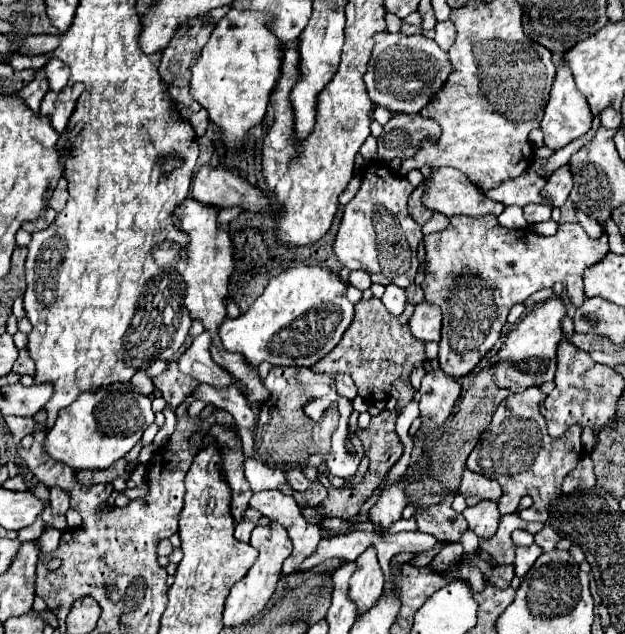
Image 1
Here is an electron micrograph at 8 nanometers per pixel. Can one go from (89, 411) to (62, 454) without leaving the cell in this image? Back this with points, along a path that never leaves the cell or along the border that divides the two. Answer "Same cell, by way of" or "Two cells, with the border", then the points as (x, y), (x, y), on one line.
Same cell, by way of (63, 455)

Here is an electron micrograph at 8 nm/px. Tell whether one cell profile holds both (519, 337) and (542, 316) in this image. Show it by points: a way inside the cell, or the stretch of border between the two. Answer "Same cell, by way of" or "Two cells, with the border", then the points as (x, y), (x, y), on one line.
Same cell, by way of (519, 336)

